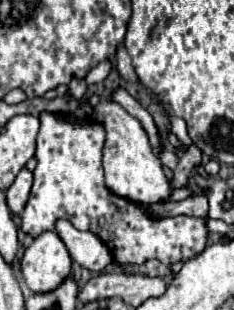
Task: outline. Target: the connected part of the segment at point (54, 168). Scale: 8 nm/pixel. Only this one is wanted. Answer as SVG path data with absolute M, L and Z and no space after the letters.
M46 110L38 116L38 120L40 120L40 134L38 134L38 148L36 148L38 166L34 170L34 186L30 192L30 200L22 212L22 232L24 234L38 238L46 230L54 230L54 224L60 218L68 218L68 222L72 222L78 230L96 234L110 248L118 264L144 264L146 260L156 258L162 264L172 266L176 262L190 260L202 254L208 242L206 218L190 218L190 216L150 218L148 210L142 204L120 198L108 190L104 182L104 170L102 170L102 150L104 150L106 130L100 122L96 120L78 122L76 118L68 114L54 114Z

